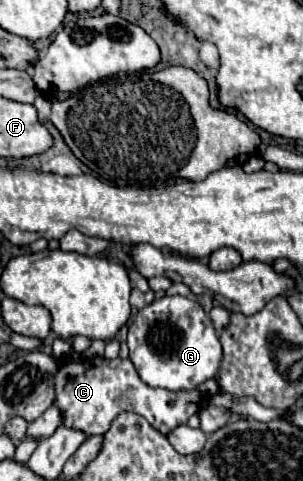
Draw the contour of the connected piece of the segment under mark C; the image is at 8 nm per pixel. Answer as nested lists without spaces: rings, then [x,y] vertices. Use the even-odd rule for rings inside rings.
[[[71,357],[57,359],[59,367],[55,371],[55,401],[53,405],[61,411],[63,424],[70,429],[83,431],[89,435],[103,435],[109,429],[109,423],[121,411],[133,411],[145,417],[162,434],[167,435],[173,427],[187,423],[191,415],[201,411],[207,405],[207,395],[197,389],[191,391],[167,391],[145,385],[133,363],[129,359],[81,359],[73,361]]]

